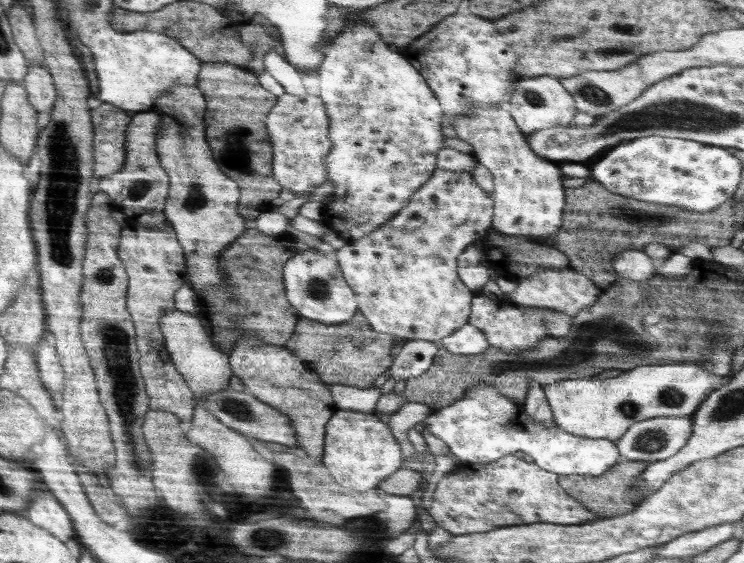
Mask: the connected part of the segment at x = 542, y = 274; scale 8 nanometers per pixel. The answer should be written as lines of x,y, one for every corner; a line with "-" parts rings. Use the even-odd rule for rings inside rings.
572,268
542,269
526,278
517,281
517,288
510,294
510,300
514,304
526,307
540,307
561,311
570,317
576,316
580,310
592,307
596,304
596,298
600,298
602,290
596,288
591,278
580,274

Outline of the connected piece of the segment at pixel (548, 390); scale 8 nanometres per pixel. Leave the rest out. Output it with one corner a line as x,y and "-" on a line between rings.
676,362
672,364
656,364
652,368
640,366
636,370
624,372
620,376
599,379
595,377
566,377
560,382
552,382
543,387
545,397
552,409
558,427
582,438
604,438
613,443
622,438
632,424
650,418
692,416
697,408
705,402
706,397
720,387
723,377
702,370
702,366
692,362

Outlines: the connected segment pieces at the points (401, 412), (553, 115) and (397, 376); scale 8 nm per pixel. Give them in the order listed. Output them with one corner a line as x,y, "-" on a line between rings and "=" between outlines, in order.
408,402
398,409
398,412
390,415
388,424
394,437
400,444
403,460
415,458
415,448
408,438
408,430
417,428
419,423
431,414
432,410
424,403
=
550,75
518,78
507,103
516,126
526,135
556,125
571,126
572,118
578,111
574,106
574,97
562,87
560,79
=
407,340
393,363
387,368
388,378
396,382
417,378
433,366
433,358
439,349
436,341

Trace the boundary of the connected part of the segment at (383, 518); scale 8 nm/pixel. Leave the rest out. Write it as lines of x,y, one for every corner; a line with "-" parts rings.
376,488
376,491
387,506
386,510
377,513
375,517
378,522
382,522
386,526
388,538
396,538
406,528
412,526
412,522
417,518
416,507
408,496
388,494
388,492
382,492
380,488

